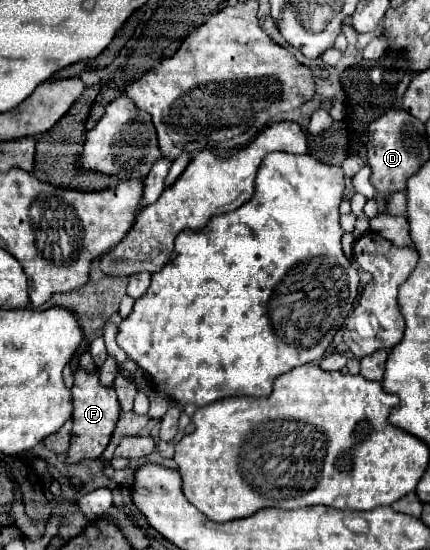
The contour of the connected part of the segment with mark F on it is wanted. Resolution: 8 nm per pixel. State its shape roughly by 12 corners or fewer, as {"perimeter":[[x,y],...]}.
{"perimeter":[[77,368],[65,464],[99,458],[121,412],[97,370]]}

